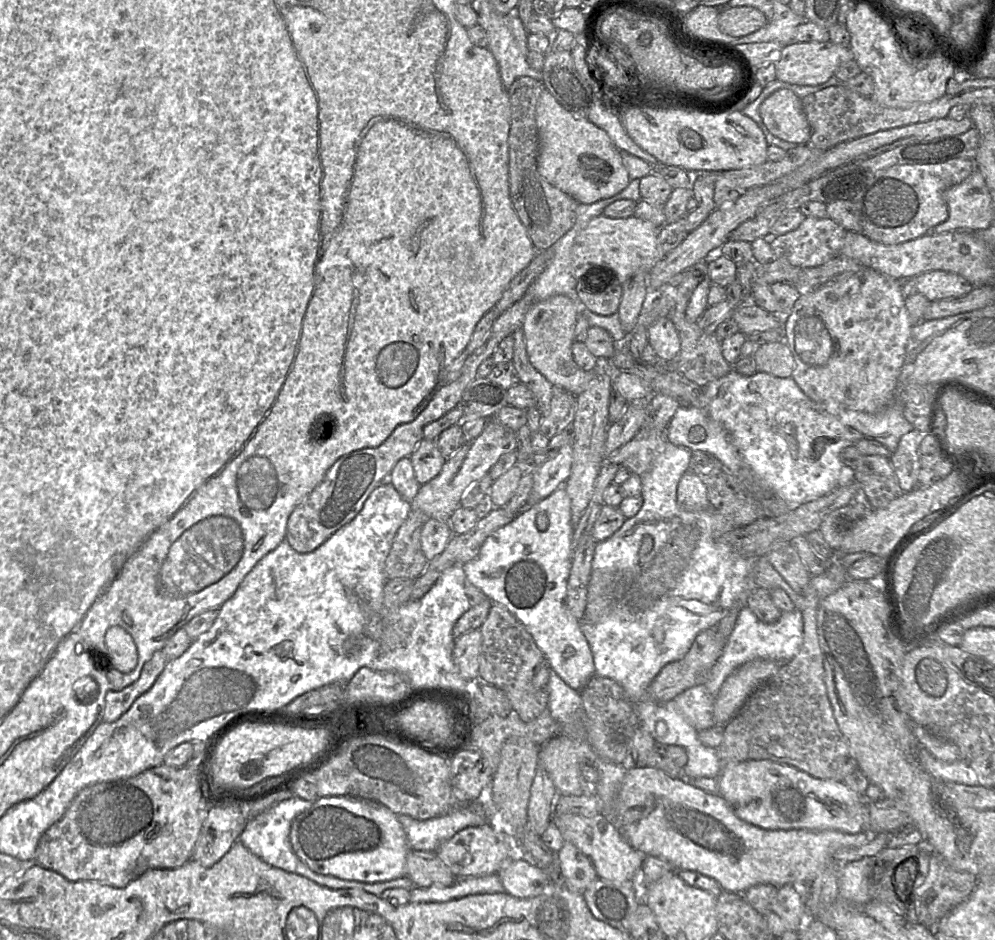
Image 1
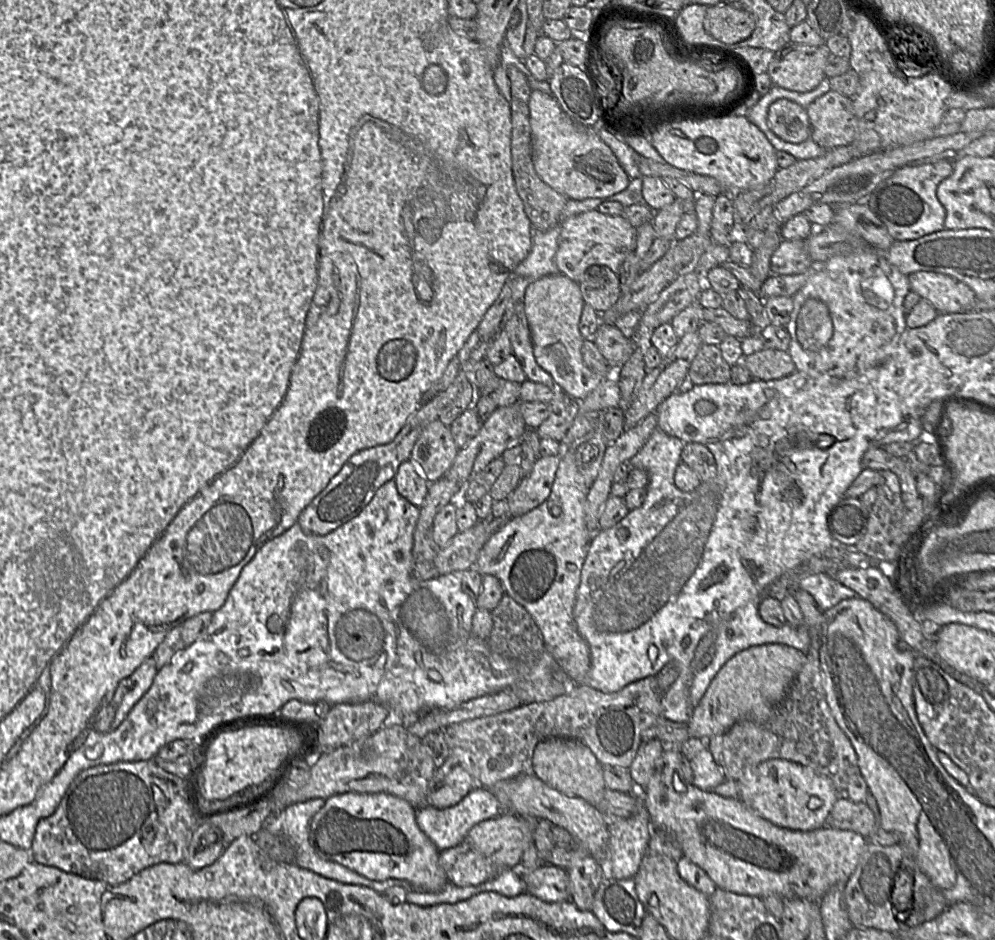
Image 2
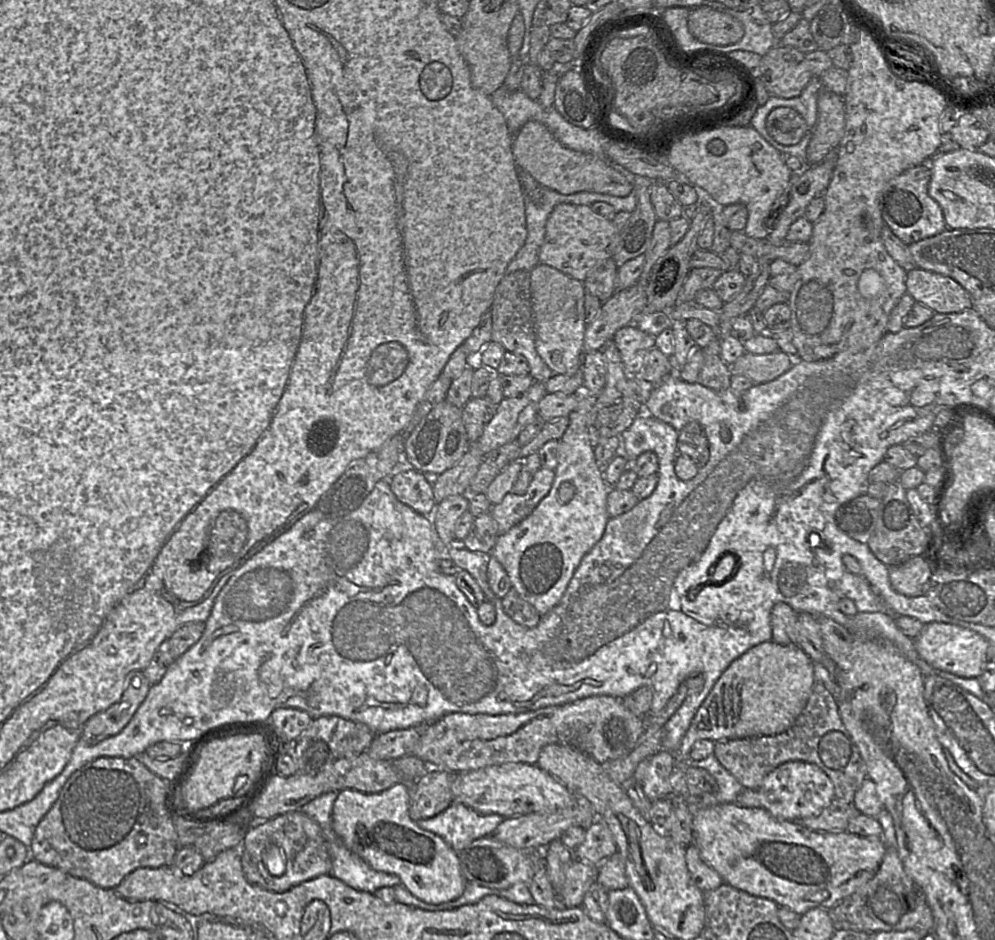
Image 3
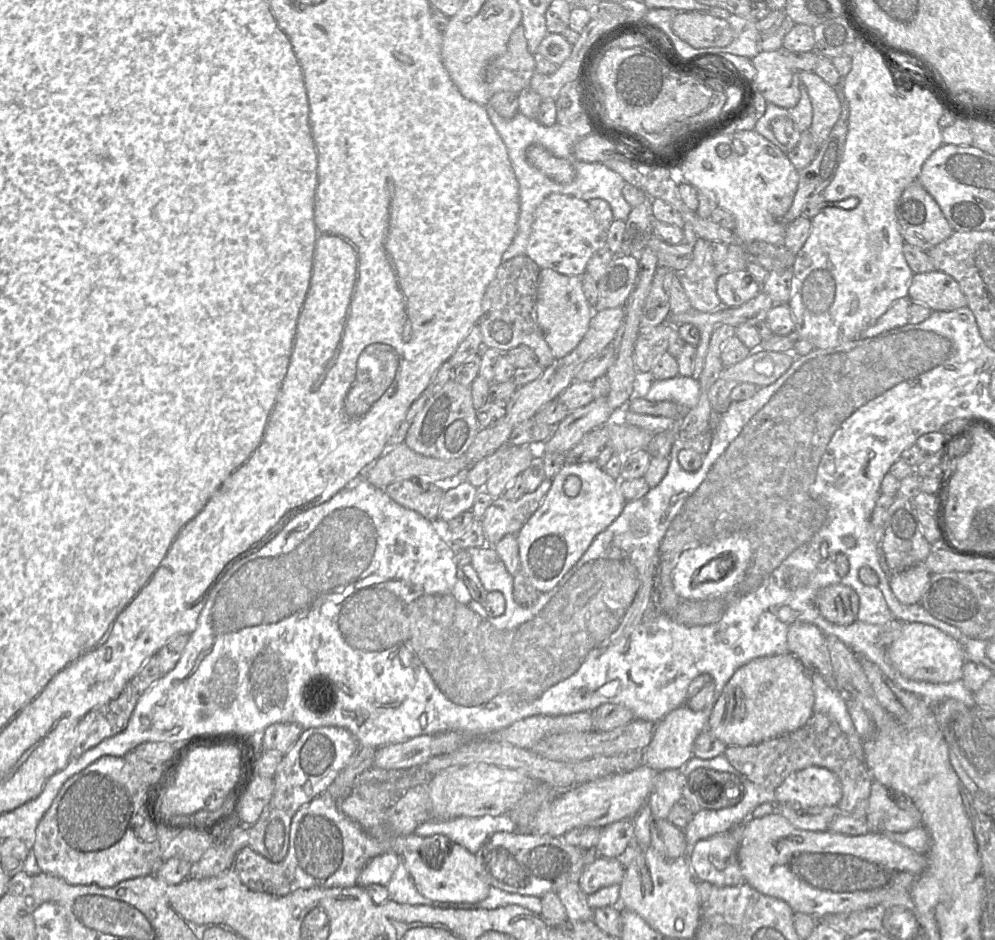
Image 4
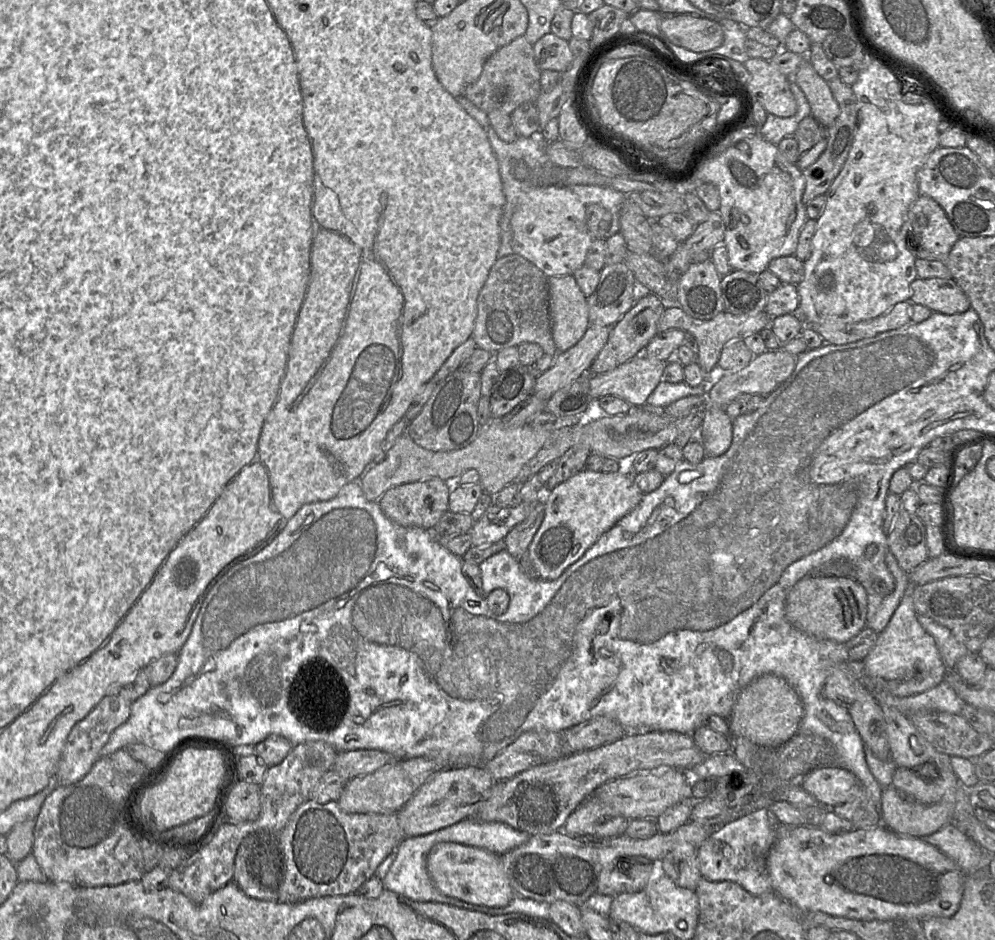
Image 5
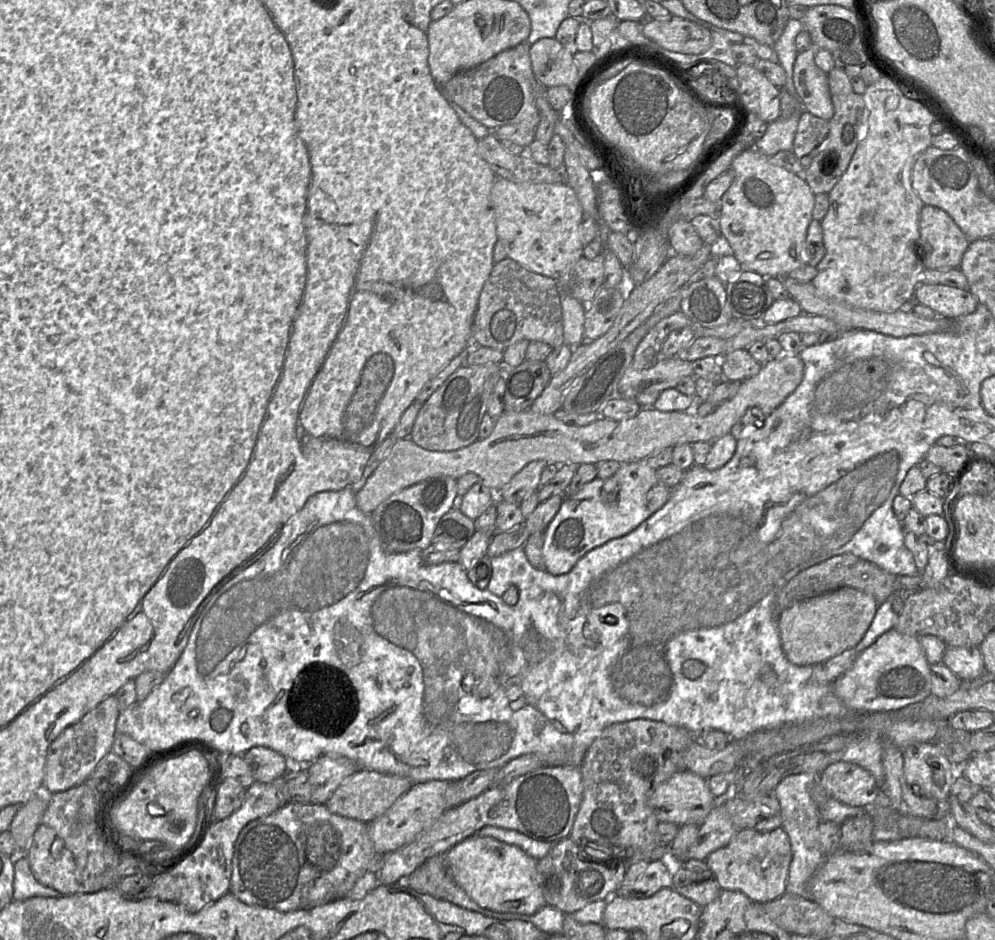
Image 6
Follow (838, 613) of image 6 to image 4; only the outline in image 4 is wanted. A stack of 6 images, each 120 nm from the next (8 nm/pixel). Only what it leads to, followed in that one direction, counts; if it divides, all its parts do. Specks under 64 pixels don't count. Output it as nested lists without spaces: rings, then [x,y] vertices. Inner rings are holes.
[[[826,586],[819,590],[815,602],[821,615],[833,624],[849,625],[857,620],[859,597],[848,586]]]

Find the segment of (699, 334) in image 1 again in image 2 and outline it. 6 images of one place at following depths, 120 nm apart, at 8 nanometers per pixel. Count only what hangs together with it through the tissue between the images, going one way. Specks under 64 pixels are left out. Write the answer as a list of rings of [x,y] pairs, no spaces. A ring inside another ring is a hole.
[[[703,344],[693,360],[688,374],[694,385],[727,383],[731,381],[731,366],[723,358],[718,345]]]

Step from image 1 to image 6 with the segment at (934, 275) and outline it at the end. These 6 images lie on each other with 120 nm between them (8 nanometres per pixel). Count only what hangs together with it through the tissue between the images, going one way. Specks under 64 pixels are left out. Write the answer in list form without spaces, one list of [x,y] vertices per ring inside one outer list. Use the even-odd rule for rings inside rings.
[[[920,283],[914,291],[914,303],[931,308],[939,317],[958,319],[973,313],[979,302],[968,290]]]

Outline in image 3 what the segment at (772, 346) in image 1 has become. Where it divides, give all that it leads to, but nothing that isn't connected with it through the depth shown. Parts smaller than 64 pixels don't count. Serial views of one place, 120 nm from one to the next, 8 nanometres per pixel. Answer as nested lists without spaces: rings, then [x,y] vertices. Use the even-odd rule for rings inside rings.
[[[779,350],[769,354],[744,353],[731,365],[732,374],[742,375],[755,384],[770,382],[785,372],[795,363],[798,356],[788,355]]]

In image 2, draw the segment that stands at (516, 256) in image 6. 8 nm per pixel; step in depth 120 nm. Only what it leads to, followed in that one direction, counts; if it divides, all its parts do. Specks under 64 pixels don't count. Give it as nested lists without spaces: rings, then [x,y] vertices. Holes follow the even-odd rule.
[[[592,210],[561,221],[560,226],[555,262],[560,273],[578,284],[586,280],[586,271],[592,266],[606,266],[619,277],[624,260],[636,246],[636,228],[623,216]]]

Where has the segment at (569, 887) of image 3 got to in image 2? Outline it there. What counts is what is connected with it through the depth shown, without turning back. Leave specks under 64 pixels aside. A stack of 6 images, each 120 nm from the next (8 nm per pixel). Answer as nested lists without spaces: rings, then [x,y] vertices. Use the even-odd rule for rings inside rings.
[[[542,863],[523,876],[527,893],[547,902],[569,900],[569,877],[566,869]]]

